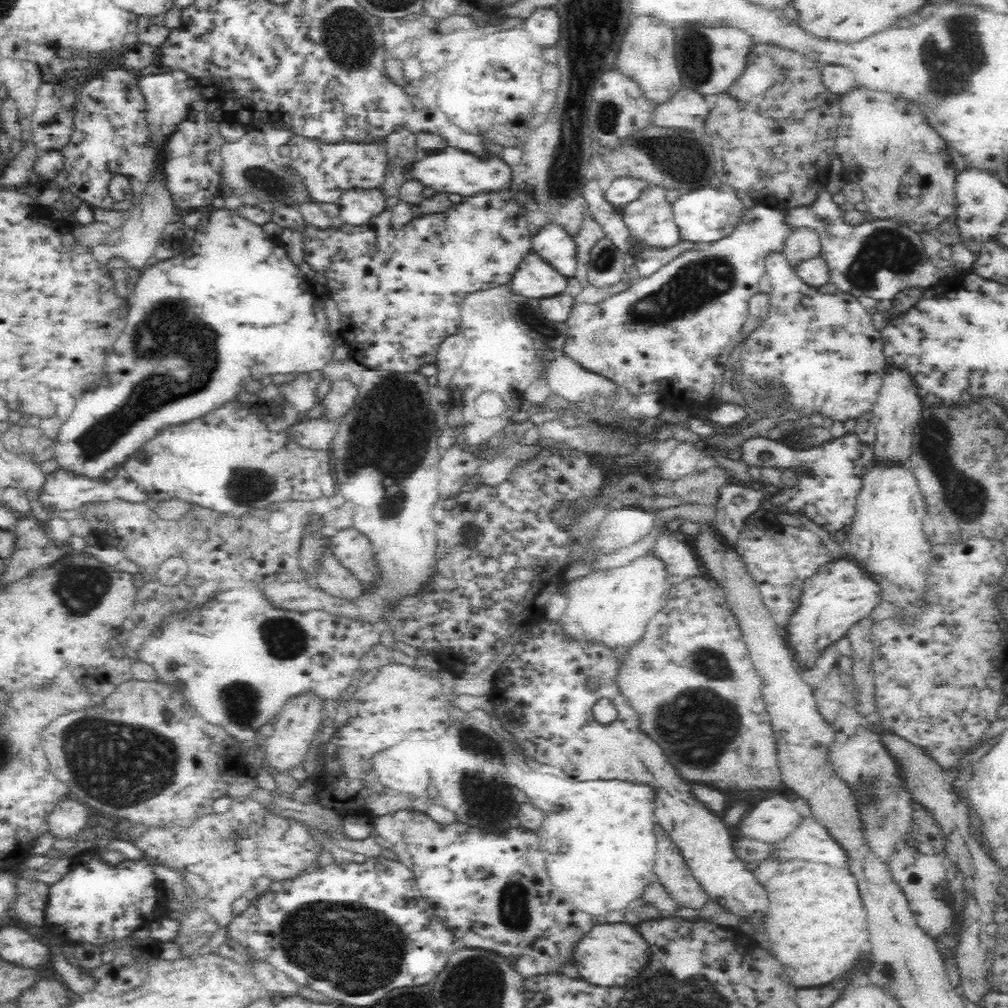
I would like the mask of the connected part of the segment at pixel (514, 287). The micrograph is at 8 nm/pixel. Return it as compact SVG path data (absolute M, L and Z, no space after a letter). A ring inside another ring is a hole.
M534 250L528 251L518 262L508 286L516 295L538 298L545 301L548 296L565 292L568 278L557 272Z

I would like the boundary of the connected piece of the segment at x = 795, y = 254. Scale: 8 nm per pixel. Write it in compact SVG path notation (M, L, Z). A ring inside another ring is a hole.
M796 226L787 238L782 252L788 260L798 264L800 260L819 256L821 250L821 236L813 226Z

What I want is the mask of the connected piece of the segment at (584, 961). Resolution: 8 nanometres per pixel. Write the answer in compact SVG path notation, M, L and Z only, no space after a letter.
M600 921L600 923L594 925L592 930L587 932L583 940L576 945L571 971L578 977L596 986L614 986L614 988L616 988L616 986L624 986L624 984L628 984L632 978L638 978L638 976L642 974L642 970L648 966L651 961L650 950L651 944L648 944L648 939L637 926L630 925L623 921L620 923Z

